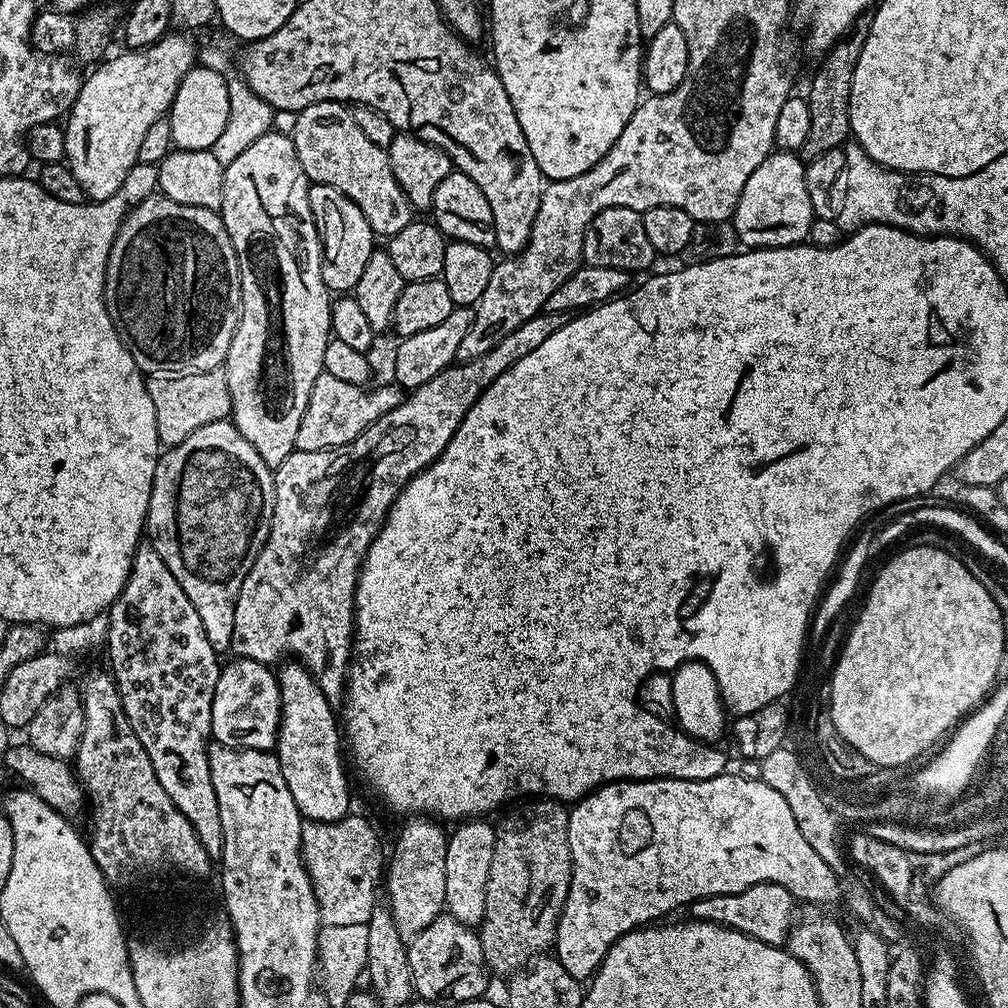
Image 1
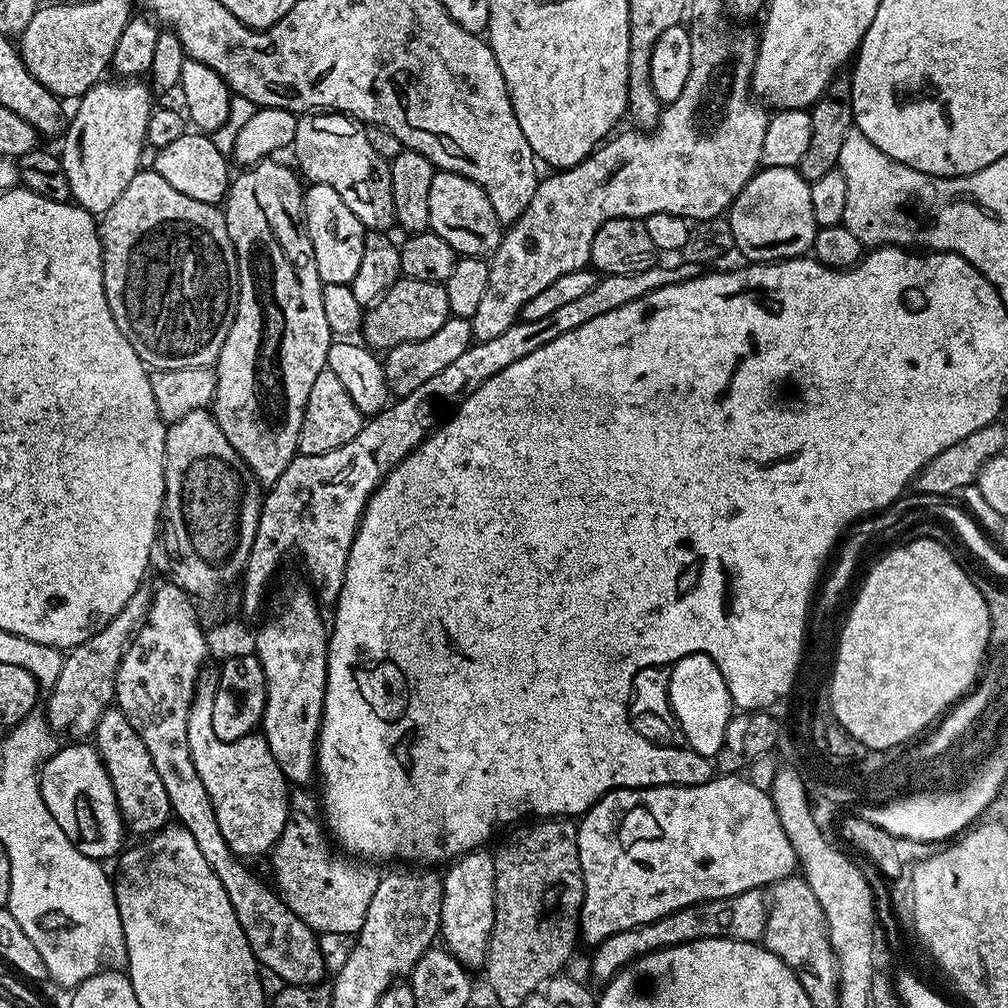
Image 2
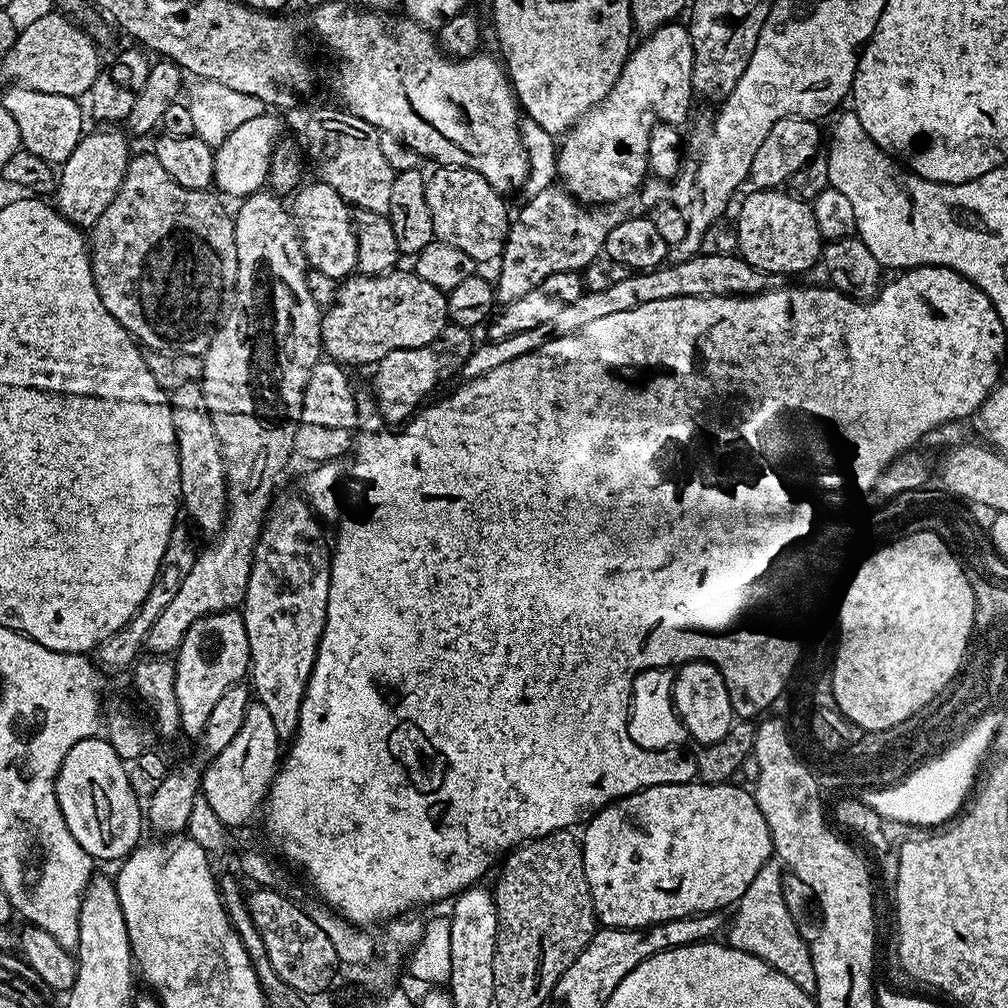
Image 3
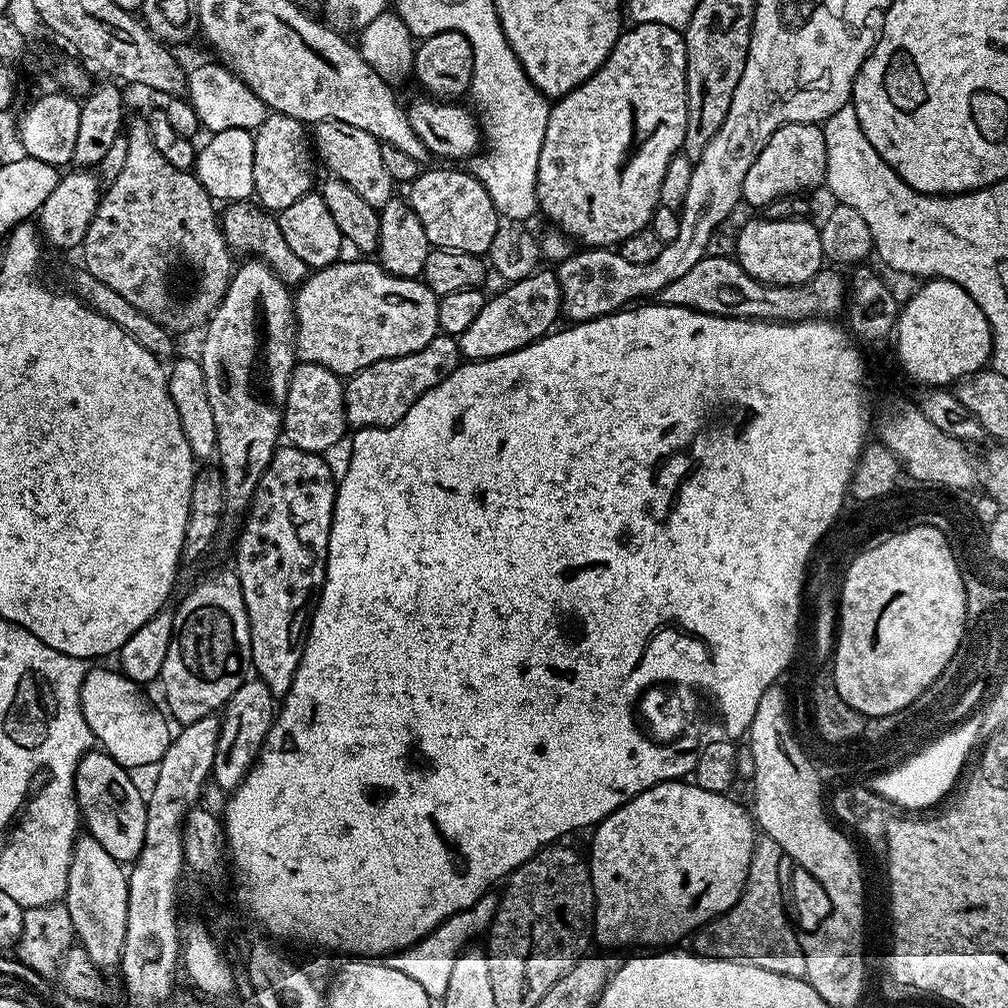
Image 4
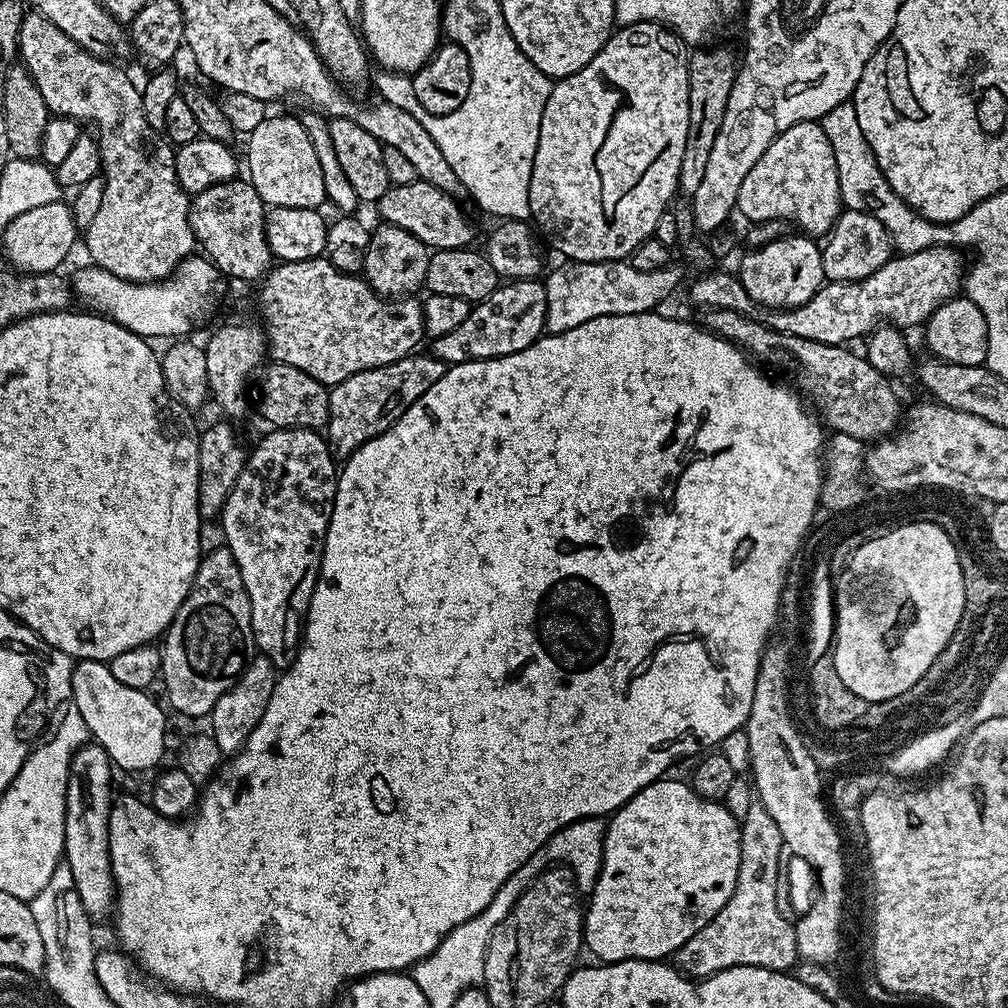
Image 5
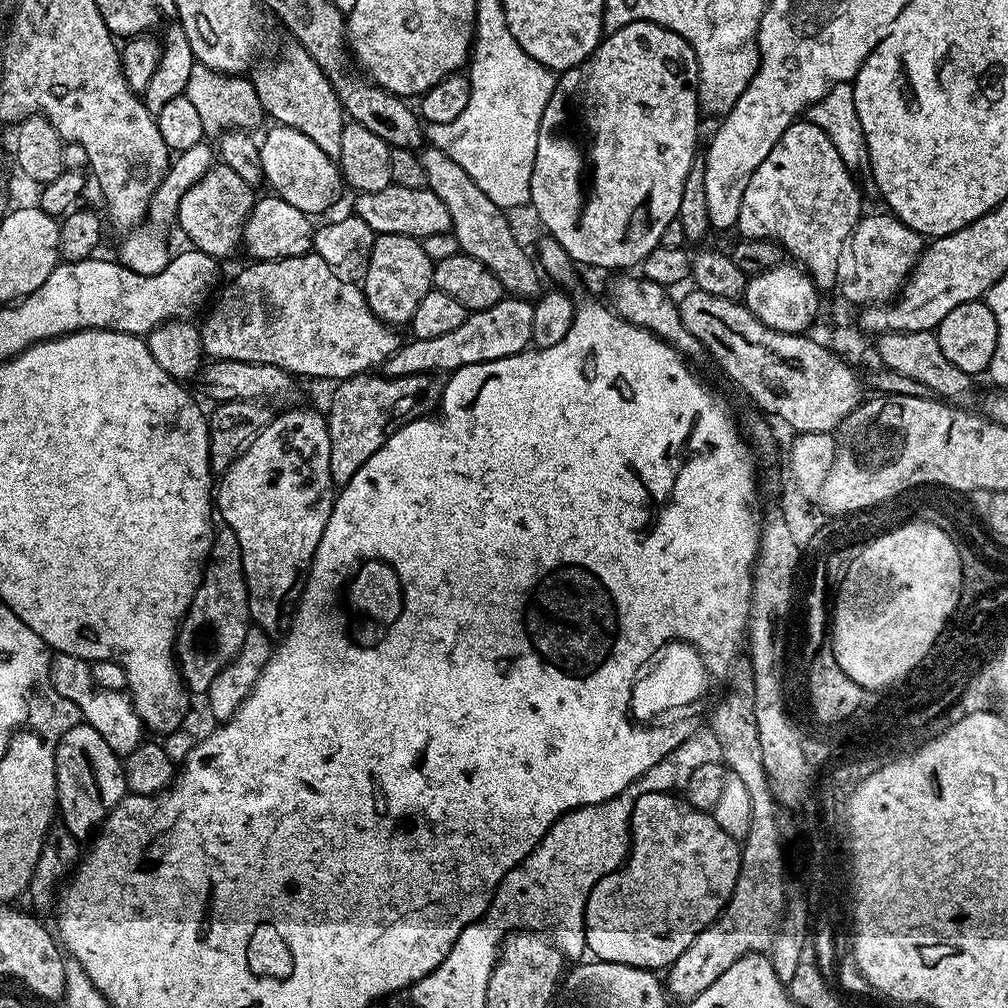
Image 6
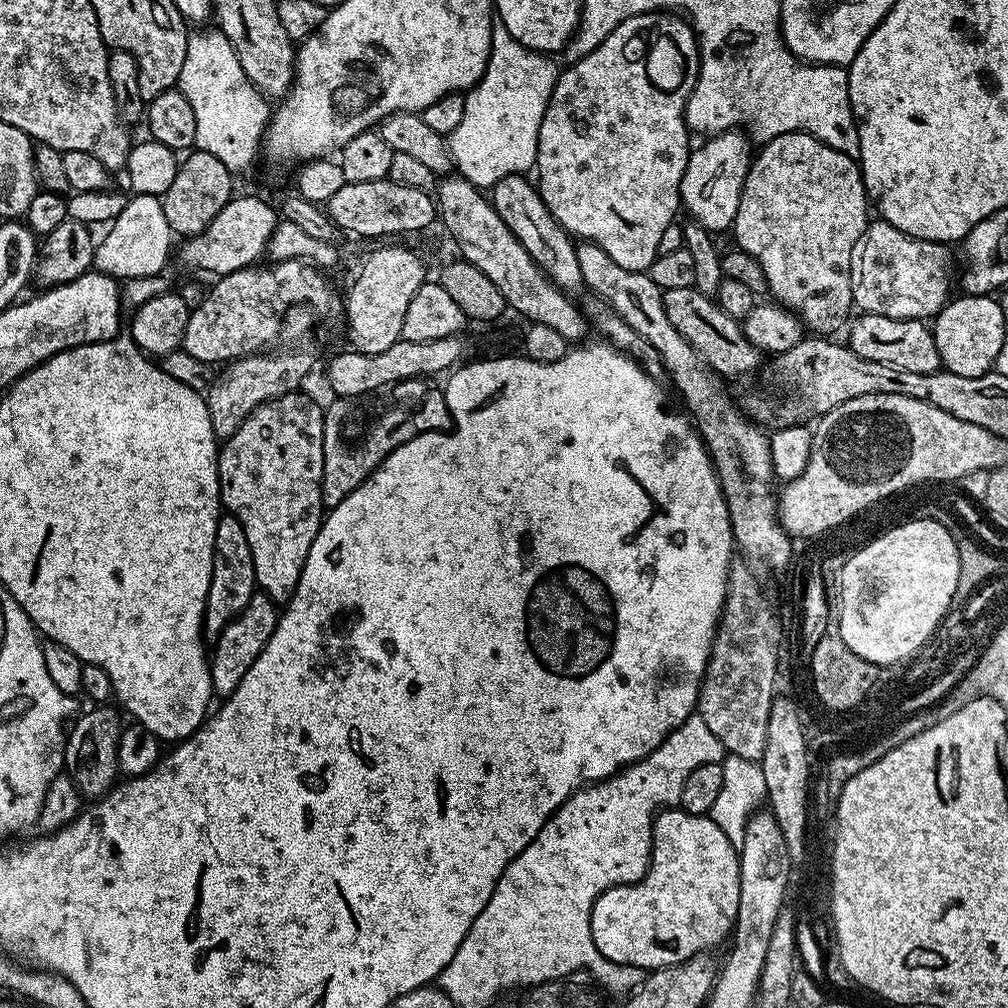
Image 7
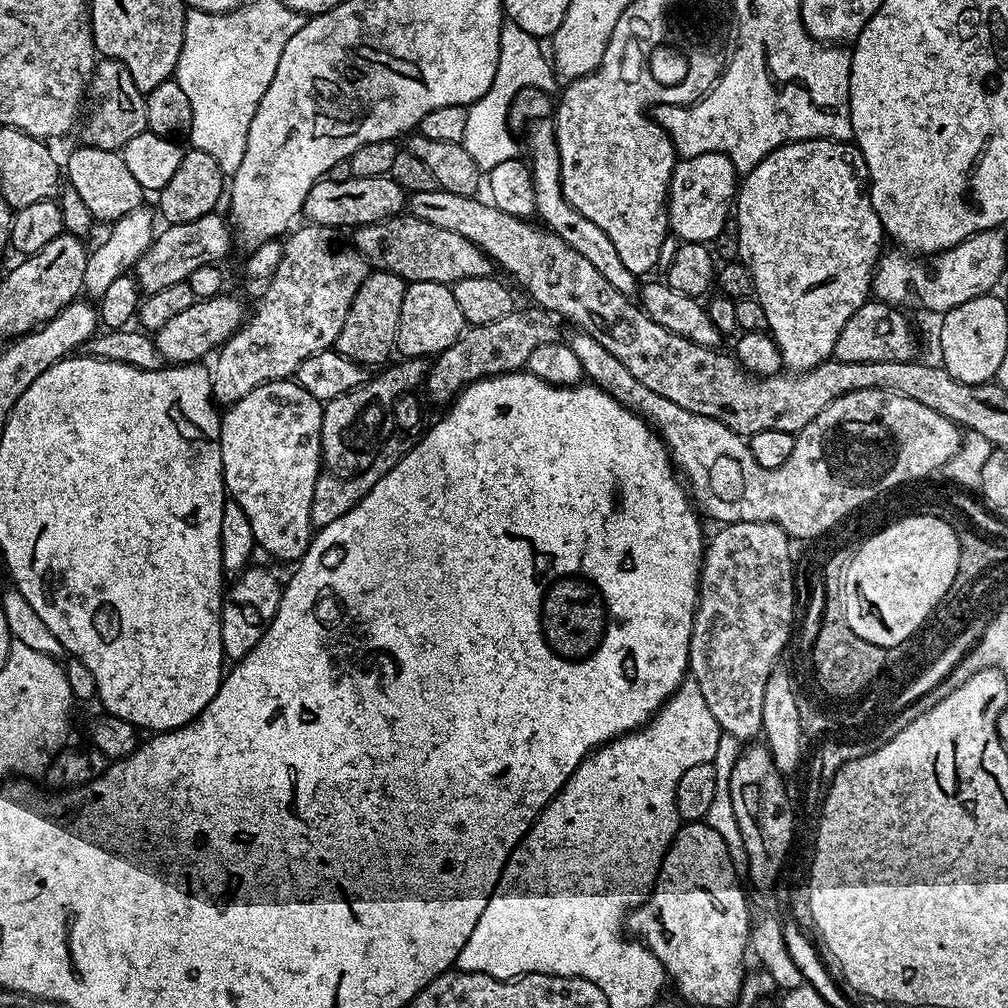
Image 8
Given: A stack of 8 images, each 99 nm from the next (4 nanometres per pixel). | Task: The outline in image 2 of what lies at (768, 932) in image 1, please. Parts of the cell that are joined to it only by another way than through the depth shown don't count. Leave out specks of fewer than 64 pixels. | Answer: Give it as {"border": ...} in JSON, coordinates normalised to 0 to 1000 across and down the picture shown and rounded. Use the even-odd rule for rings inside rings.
{"border":[[[753,881],[728,887],[724,891],[708,891],[681,899],[672,905],[661,907],[647,917],[638,917],[613,927],[605,927],[598,935],[590,938],[587,948],[587,968],[594,974],[602,974],[622,960],[628,952],[651,944],[654,940],[668,940],[681,935],[700,931],[720,931],[749,937],[757,934],[758,916],[762,910],[762,894]]]}

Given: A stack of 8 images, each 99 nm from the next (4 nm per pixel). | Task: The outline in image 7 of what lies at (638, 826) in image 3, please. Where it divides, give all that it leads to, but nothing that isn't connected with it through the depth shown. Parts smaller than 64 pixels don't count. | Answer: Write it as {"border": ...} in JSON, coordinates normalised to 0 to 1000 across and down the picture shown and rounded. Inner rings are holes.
{"border":[[[663,800],[651,807],[651,813],[647,816],[647,850],[643,856],[643,865],[631,877],[618,877],[612,881],[601,883],[589,895],[587,900],[587,914],[585,923],[591,936],[591,942],[601,949],[606,949],[613,956],[625,956],[628,960],[636,962],[650,962],[660,960],[666,956],[675,956],[684,952],[686,948],[706,942],[709,937],[714,937],[727,924],[732,907],[732,887],[734,886],[734,850],[732,845],[724,837],[720,827],[708,817],[703,809],[693,810],[678,806],[673,800]]]}

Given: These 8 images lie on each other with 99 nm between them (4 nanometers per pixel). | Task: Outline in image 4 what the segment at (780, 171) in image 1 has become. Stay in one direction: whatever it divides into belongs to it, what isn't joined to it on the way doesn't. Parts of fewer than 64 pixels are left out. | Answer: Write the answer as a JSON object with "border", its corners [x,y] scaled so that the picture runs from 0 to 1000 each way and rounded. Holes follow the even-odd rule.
{"border":[[[751,216],[743,220],[739,226],[735,225],[732,229],[732,244],[730,245],[729,257],[736,264],[736,268],[740,268],[740,272],[744,272],[744,276],[752,276],[752,280],[757,282],[771,282],[772,284],[788,284],[800,280],[804,276],[808,276],[808,272],[812,272],[813,267],[818,265],[817,249],[815,248],[815,240],[813,239],[813,227],[809,221],[805,222],[805,217],[797,218],[759,218]]]}

